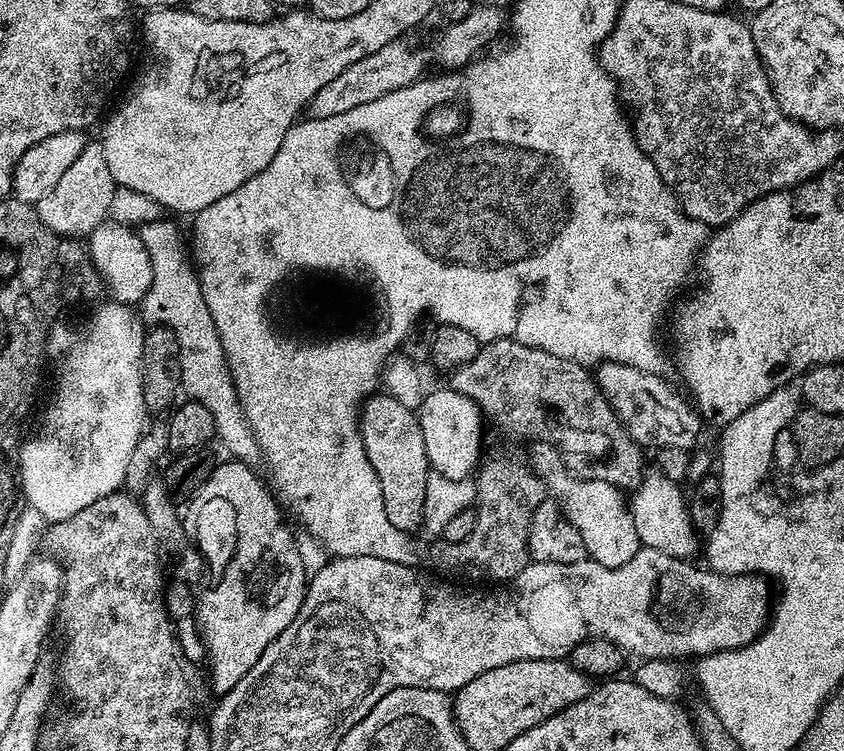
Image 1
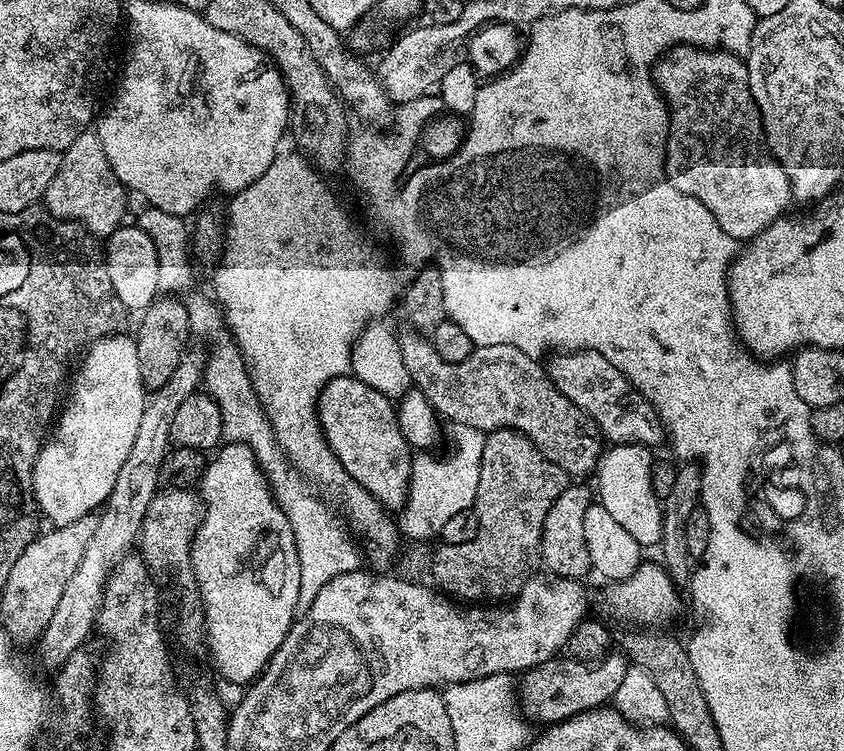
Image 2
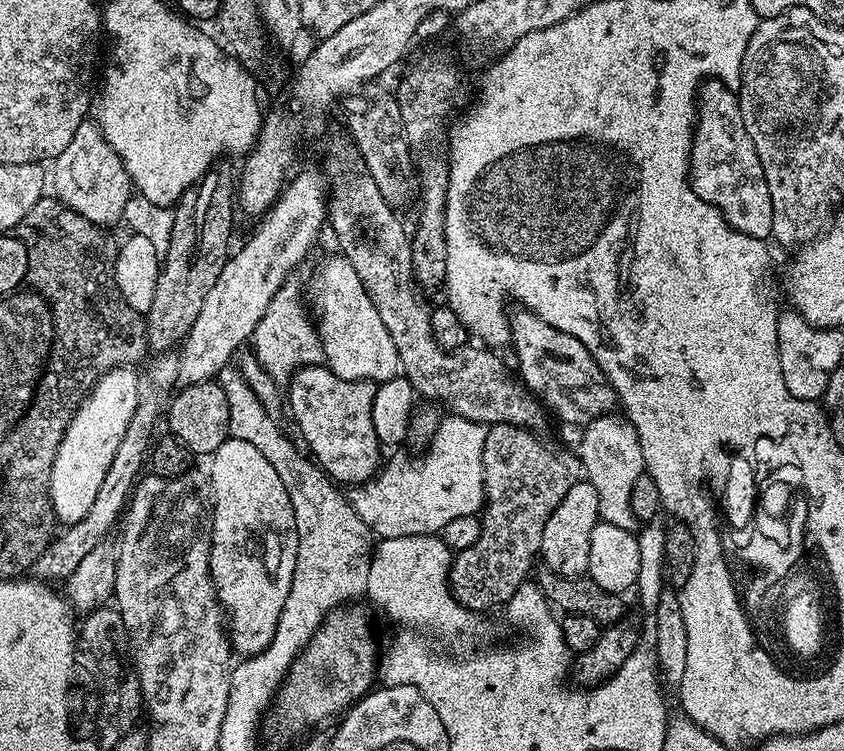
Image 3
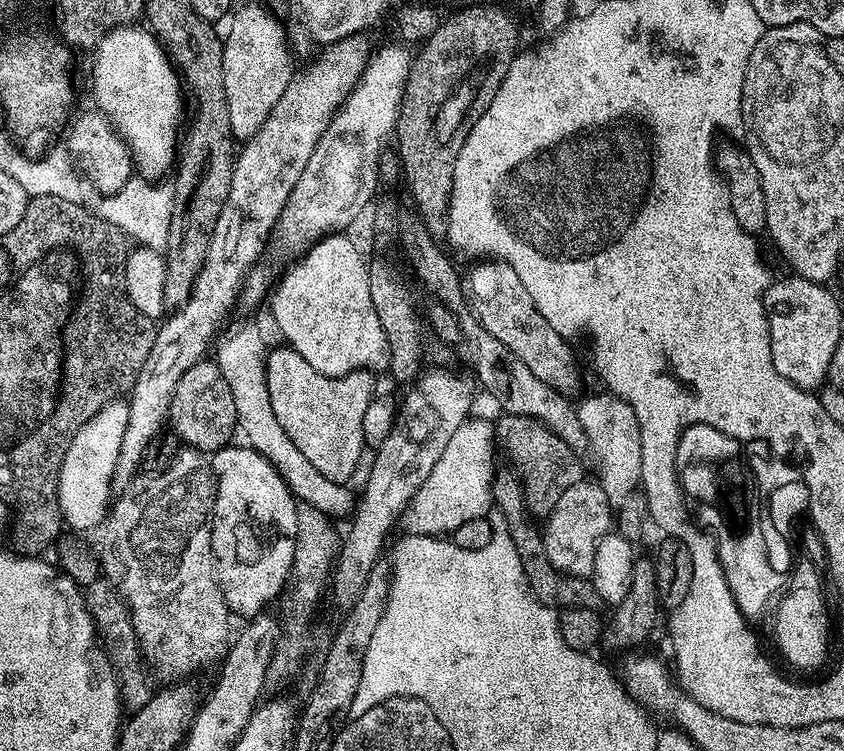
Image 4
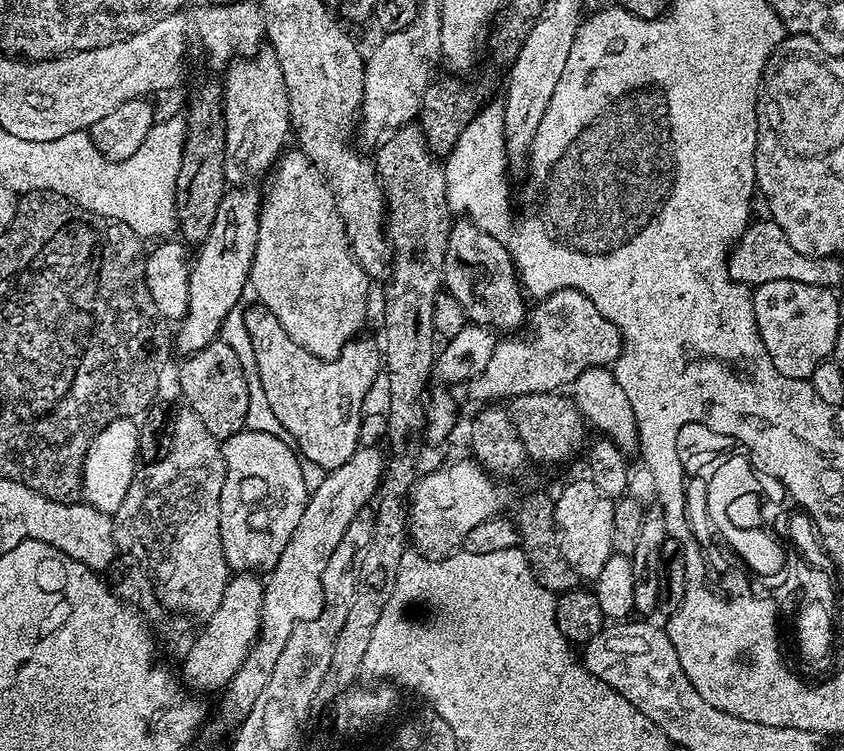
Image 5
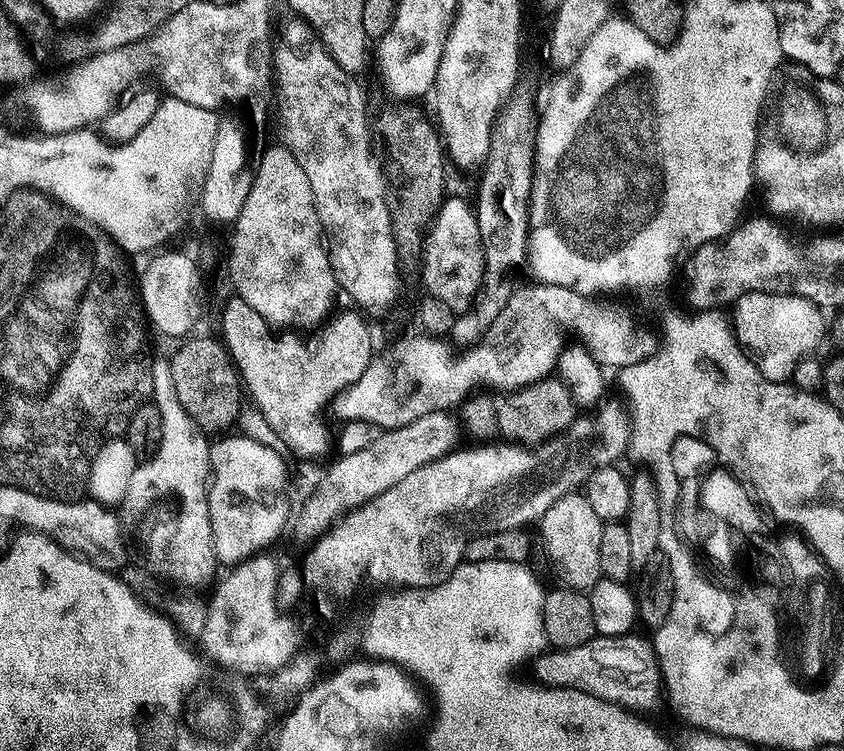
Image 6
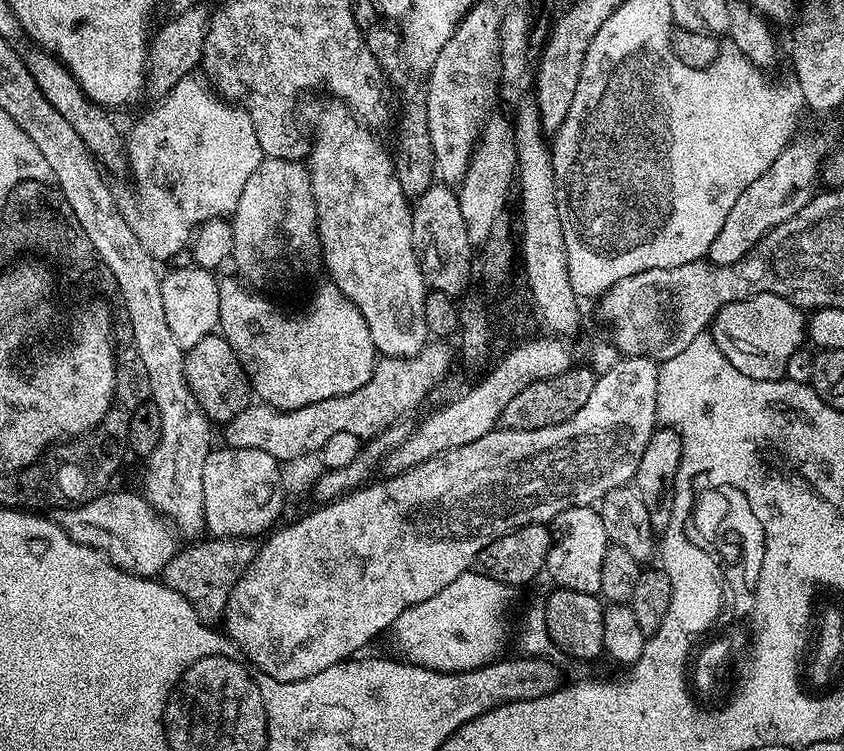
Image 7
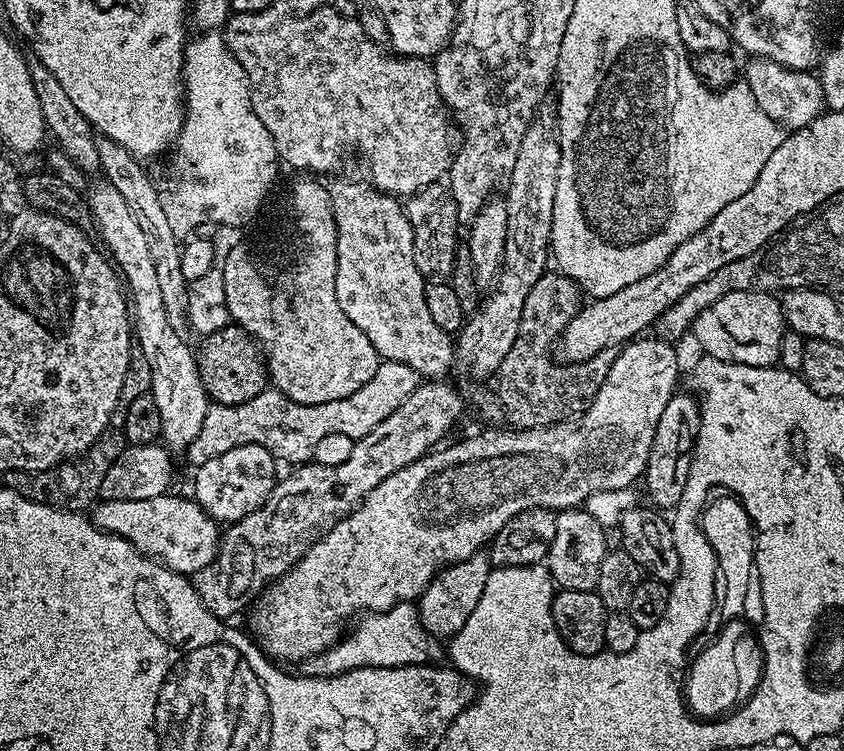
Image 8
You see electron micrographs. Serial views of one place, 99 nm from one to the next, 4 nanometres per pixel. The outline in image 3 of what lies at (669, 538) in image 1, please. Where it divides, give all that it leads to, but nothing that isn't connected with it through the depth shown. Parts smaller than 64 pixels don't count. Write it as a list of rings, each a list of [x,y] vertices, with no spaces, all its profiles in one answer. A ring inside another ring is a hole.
[[[609,414],[598,417],[583,429],[578,455],[588,483],[598,490],[598,510],[603,523],[622,526],[622,530],[636,532],[638,521],[630,504],[634,484],[645,472],[642,446],[638,430],[623,415]]]

